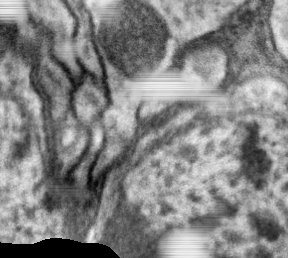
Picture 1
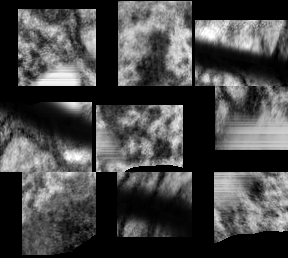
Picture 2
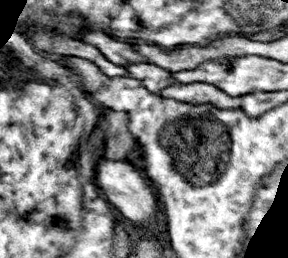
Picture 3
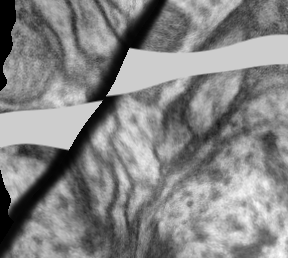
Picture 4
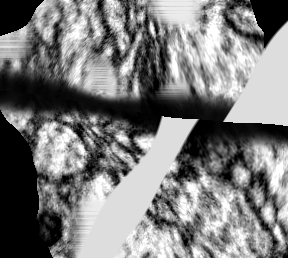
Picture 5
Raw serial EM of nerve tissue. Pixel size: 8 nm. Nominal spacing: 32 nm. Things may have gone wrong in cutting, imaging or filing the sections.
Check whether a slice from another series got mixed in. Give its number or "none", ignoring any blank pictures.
5

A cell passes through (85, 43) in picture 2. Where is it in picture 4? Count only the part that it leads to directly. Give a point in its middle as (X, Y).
(143, 194)

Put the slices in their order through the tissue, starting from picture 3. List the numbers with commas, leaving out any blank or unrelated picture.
3, 4, 1, 2

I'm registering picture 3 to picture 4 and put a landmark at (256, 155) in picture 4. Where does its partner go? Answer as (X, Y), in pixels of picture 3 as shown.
(53, 205)

